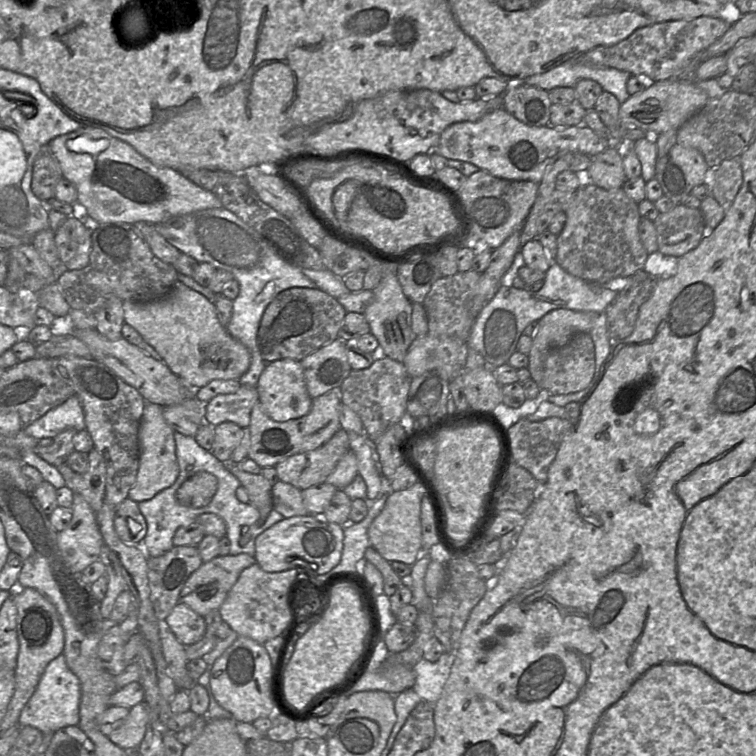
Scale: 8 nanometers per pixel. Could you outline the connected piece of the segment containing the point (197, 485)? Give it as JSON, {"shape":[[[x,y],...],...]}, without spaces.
{"shape":[[[200,471],[182,483],[176,492],[176,498],[180,505],[201,508],[211,502],[217,488],[217,478],[211,473]]]}

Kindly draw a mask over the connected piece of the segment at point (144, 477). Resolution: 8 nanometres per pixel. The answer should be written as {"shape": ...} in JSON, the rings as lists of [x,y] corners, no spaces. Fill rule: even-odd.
{"shape":[[[146,402],[139,426],[139,467],[136,481],[128,492],[129,499],[149,500],[174,483],[179,473],[174,432],[163,418],[163,407]]]}

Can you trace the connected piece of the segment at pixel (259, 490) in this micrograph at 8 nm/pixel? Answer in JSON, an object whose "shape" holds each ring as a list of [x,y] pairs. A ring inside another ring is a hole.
{"shape":[[[232,461],[223,463],[240,481],[241,486],[246,489],[249,496],[249,503],[256,507],[261,514],[259,524],[262,524],[273,509],[272,484],[261,474],[251,474],[238,469],[236,466],[237,463],[233,463]]]}

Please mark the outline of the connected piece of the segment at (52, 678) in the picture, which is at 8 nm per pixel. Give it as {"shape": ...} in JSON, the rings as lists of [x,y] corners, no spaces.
{"shape":[[[62,653],[47,665],[34,694],[21,712],[18,725],[35,727],[44,736],[52,735],[69,725],[78,725],[80,700],[80,682],[69,669],[65,655]]]}

